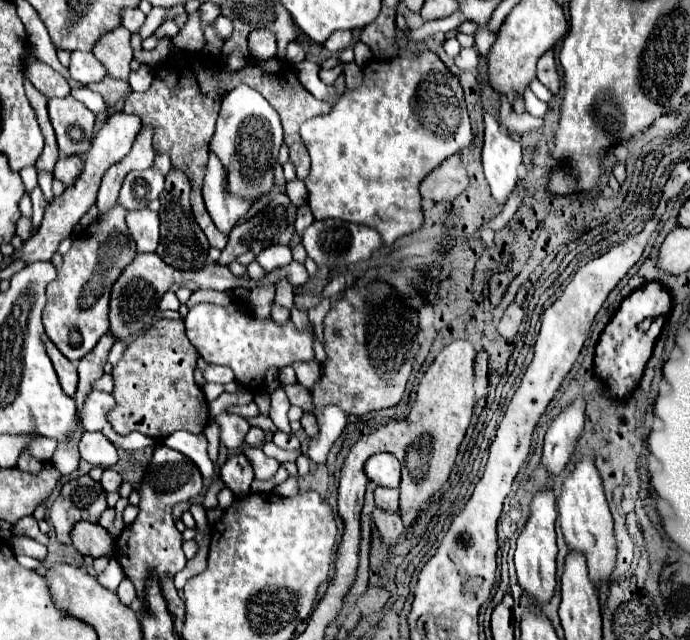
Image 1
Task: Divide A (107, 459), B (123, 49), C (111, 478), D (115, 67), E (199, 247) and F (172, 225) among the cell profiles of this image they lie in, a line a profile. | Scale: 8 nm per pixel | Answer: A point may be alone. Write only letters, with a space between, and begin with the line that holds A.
A
B D
C
E F

